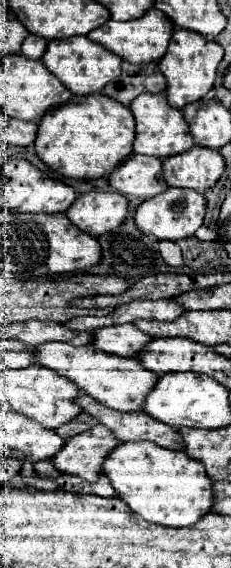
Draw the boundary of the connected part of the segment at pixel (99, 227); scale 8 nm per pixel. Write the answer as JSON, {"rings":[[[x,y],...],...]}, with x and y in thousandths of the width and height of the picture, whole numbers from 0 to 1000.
{"rings":[[[390,336],[346,343],[303,361],[286,382],[346,407],[433,417],[442,410],[511,403],[545,386],[545,375],[554,375],[554,350],[528,340]]]}

